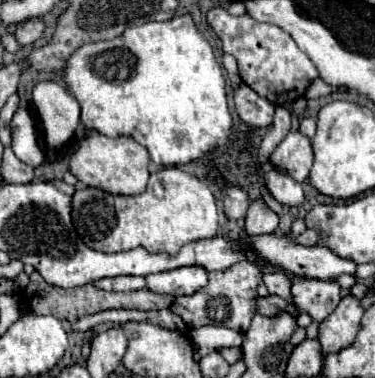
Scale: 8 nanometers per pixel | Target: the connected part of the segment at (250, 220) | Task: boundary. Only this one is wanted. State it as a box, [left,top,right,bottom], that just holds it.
[245,199,279,235]

